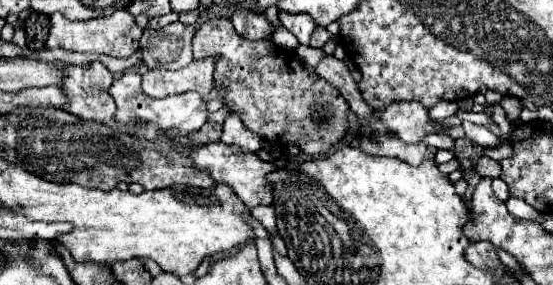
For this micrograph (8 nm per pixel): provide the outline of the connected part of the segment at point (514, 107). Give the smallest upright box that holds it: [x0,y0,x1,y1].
[499,97,523,121]

